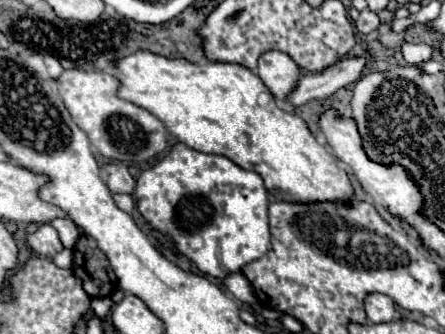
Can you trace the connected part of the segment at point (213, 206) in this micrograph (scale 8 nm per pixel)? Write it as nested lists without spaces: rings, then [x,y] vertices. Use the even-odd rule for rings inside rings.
[[[177,143],[155,165],[145,169],[135,187],[135,205],[143,219],[163,233],[181,255],[205,275],[223,279],[229,273],[239,271],[243,265],[263,257],[269,251],[269,219],[267,219],[267,189],[263,179],[255,171],[241,169],[231,159],[221,155],[207,155],[195,151],[183,143]]]

